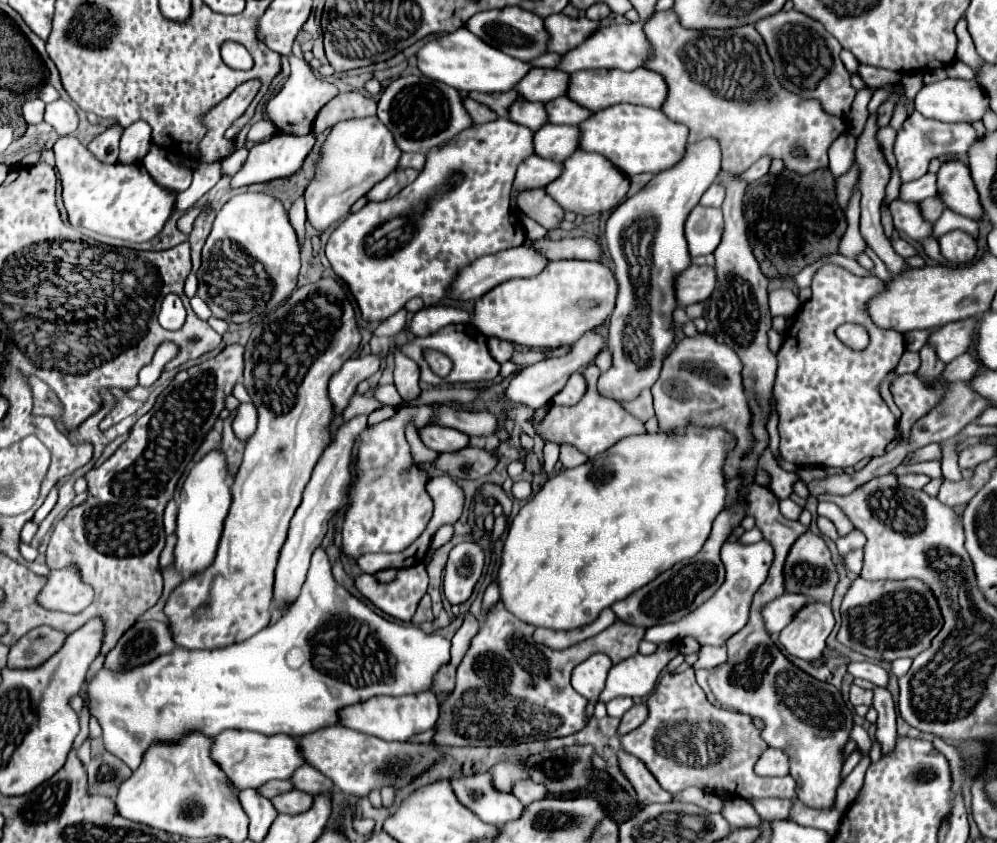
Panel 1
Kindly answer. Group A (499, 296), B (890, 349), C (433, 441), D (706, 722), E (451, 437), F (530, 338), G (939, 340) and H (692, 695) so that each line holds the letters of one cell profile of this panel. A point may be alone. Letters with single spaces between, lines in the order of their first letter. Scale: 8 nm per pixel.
A F
B
C E
D H
G

